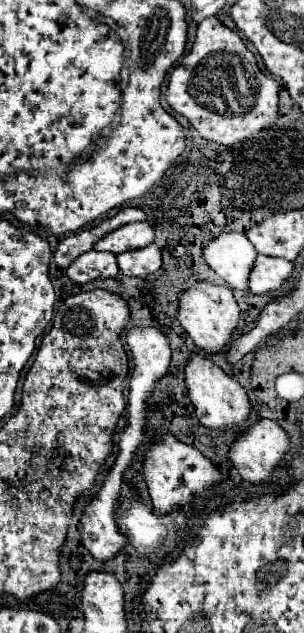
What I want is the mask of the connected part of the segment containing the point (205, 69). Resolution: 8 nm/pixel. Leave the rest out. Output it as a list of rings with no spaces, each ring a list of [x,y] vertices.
[[[208,17],[198,25],[196,41],[190,53],[184,55],[172,69],[166,101],[176,113],[184,115],[192,123],[192,127],[202,135],[202,139],[230,147],[264,129],[270,129],[278,121],[278,111],[280,111],[278,91],[280,85],[272,77],[260,71],[254,53],[244,45],[240,35],[230,27],[226,27],[220,19]]]

